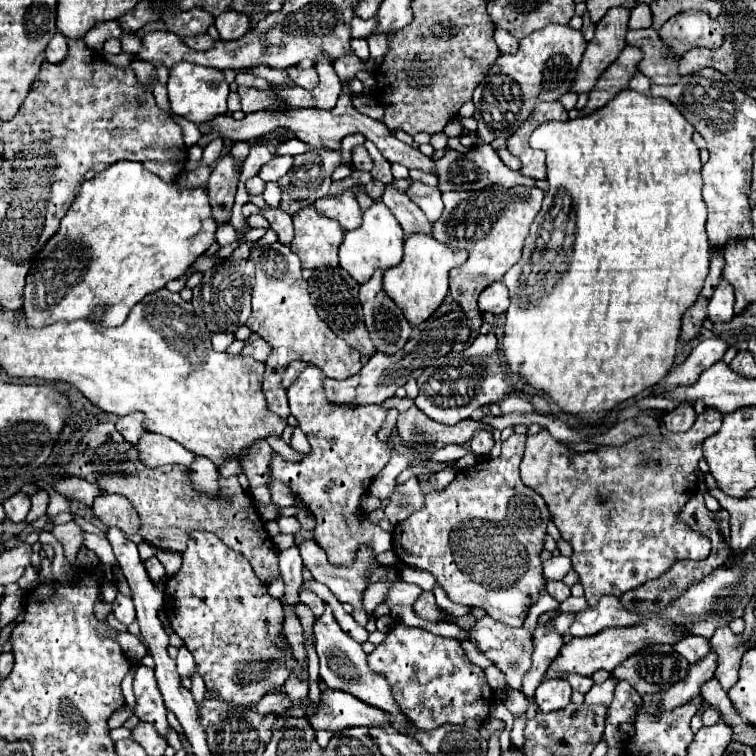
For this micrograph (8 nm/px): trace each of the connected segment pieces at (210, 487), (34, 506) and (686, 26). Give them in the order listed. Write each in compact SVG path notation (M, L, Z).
M198 458L188 470L192 474L192 482L194 482L196 490L210 494L210 496L218 494L218 476L220 474L208 458Z
M40 489L37 493L30 497L31 509L26 519L27 523L31 523L35 519L38 519L46 514L46 510L49 503L48 493L44 489Z
M700 10L680 12L660 28L660 38L680 56L696 46L718 48L722 44L722 36L724 30L720 24Z

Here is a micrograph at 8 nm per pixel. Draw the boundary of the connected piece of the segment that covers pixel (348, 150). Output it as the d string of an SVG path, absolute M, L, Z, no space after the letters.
M360 133L347 135L343 138L341 152L344 162L349 163L350 166L352 165L352 149L356 145L363 144L365 140L365 137Z

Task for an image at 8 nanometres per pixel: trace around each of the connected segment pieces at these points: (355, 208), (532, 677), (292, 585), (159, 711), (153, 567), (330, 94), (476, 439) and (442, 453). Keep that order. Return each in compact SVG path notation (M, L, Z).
M352 188L344 190L342 194L338 196L324 196L320 200L314 202L314 208L322 214L322 216L328 216L328 218L334 218L340 222L340 226L344 230L354 230L360 226L360 206L356 202L356 196L352 192Z
M536 628L534 630L534 652L532 652L532 666L528 674L524 674L522 692L526 696L534 696L536 686L548 672L548 666L556 660L564 640L554 628Z
M296 546L280 550L278 552L278 566L280 566L280 574L284 576L286 582L286 596L282 602L286 604L296 604L298 602L298 590L302 584L302 558Z
M140 664L136 668L134 674L134 694L136 694L136 710L134 714L142 720L142 722L150 722L154 724L154 728L166 736L166 706L160 698L160 690L156 686L156 678L154 678L154 670Z
M152 556L152 558L144 560L144 566L146 566L148 576L152 578L152 582L154 582L154 584L164 576L164 566L162 566L162 562L160 562L156 556Z
M318 58L318 62L314 62L314 68L320 76L318 88L312 90L316 110L332 110L332 106L336 106L336 100L340 96L340 80L332 68L332 60Z
M486 430L476 432L476 434L472 436L472 440L470 440L470 448L472 448L474 454L482 454L482 456L486 456L486 454L490 454L492 446L494 446L492 432L486 432Z
M444 446L444 448L432 452L432 460L436 460L436 462L448 462L448 460L462 458L464 454L468 454L468 450L462 448L462 446Z

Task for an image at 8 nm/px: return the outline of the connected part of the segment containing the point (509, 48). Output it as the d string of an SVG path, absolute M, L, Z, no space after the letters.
M496 28L496 32L494 32L494 40L496 40L500 52L514 54L514 52L518 50L518 38L512 36L512 34L508 34L508 30L500 30L500 28Z

